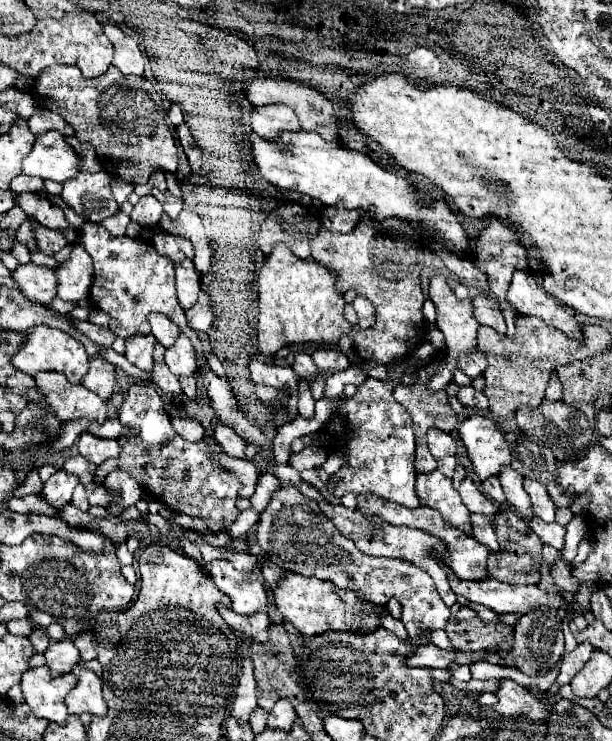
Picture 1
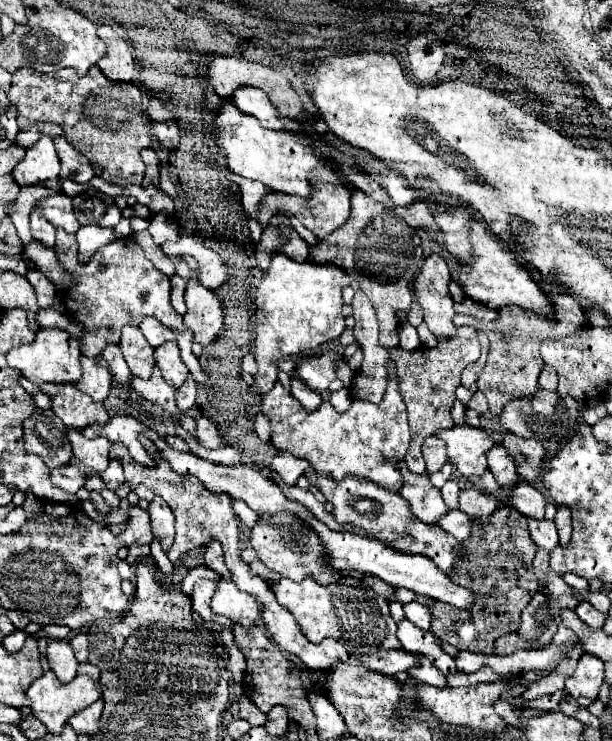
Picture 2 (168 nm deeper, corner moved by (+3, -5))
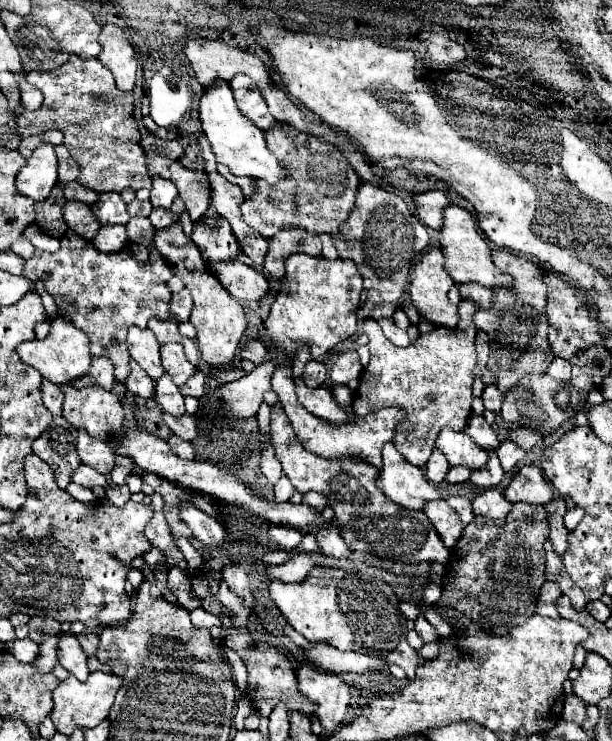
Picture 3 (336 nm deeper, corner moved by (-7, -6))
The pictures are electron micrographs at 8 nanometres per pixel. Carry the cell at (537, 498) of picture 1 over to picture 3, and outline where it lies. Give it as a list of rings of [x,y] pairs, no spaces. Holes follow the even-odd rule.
[[[526,465],[512,477],[510,485],[504,491],[504,497],[512,503],[526,501],[534,505],[546,505],[554,499],[554,491],[536,465]]]

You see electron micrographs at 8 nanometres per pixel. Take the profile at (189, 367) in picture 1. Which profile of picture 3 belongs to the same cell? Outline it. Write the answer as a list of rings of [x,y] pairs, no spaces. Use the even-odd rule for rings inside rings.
[[[166,343],[160,347],[162,367],[172,377],[172,381],[180,387],[188,381],[188,377],[196,371],[196,367],[186,359],[182,345],[178,343]]]

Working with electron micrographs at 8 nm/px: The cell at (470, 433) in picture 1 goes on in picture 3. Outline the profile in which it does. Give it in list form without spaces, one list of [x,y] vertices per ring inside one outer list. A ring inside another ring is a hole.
[[[444,427],[438,433],[438,439],[434,445],[446,455],[450,467],[464,465],[468,469],[482,469],[488,461],[488,451],[478,447],[464,431],[454,433],[452,429]]]

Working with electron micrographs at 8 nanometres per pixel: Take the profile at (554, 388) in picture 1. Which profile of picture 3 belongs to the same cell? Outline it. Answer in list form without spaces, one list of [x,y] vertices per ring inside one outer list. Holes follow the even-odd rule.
[[[556,357],[552,363],[550,363],[550,367],[548,367],[548,375],[550,377],[554,377],[556,381],[570,381],[570,363],[566,361],[566,359],[560,359],[560,357]]]

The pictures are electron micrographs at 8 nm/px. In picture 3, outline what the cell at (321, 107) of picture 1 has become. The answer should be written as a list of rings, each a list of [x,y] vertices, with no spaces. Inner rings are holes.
[[[190,39],[184,43],[184,49],[182,53],[186,55],[188,63],[192,65],[194,69],[194,77],[204,85],[204,87],[210,87],[214,83],[216,77],[224,79],[224,81],[230,81],[230,77],[238,75],[238,73],[244,73],[248,77],[254,79],[254,83],[258,87],[268,87],[272,85],[272,79],[270,79],[270,71],[264,67],[264,63],[248,53],[248,51],[242,51],[242,49],[222,49],[222,41],[212,41],[212,39]]]

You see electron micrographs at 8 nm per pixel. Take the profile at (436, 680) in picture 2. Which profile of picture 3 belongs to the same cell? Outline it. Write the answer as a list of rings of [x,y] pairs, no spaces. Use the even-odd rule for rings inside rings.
[[[314,567],[302,583],[270,583],[270,597],[282,617],[308,641],[328,643],[342,651],[356,651],[378,657],[386,663],[396,663],[412,681],[414,671],[424,661],[406,643],[406,617],[400,611],[400,601],[392,587],[364,573],[352,573],[332,567]]]

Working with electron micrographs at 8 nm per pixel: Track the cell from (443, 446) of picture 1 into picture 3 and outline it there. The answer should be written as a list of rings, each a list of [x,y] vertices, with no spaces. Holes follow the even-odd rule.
[[[434,449],[432,455],[430,455],[430,459],[426,461],[426,467],[424,467],[426,479],[430,479],[430,483],[438,485],[438,483],[442,483],[446,479],[448,469],[450,469],[450,465],[448,465],[444,453],[440,449]]]

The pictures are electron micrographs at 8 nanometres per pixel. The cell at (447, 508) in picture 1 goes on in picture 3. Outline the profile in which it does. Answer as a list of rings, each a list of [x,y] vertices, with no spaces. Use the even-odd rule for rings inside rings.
[[[392,443],[382,447],[382,471],[378,473],[376,485],[394,503],[420,511],[426,501],[440,499],[438,487],[434,487],[420,467],[410,465]]]

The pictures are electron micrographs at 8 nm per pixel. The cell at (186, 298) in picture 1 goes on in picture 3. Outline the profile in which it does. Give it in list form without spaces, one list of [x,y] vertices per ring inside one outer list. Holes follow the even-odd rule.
[[[182,289],[180,293],[172,295],[172,299],[170,299],[170,303],[168,303],[168,309],[170,309],[170,315],[172,315],[176,321],[188,321],[190,311],[192,311],[190,291],[188,291],[188,289]]]

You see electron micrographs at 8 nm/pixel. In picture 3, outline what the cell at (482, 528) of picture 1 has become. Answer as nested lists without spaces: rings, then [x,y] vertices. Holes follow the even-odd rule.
[[[426,501],[426,509],[424,509],[426,517],[432,521],[434,529],[438,529],[438,535],[442,537],[442,543],[452,549],[460,535],[462,535],[462,527],[460,527],[460,519],[458,513],[444,501]]]

